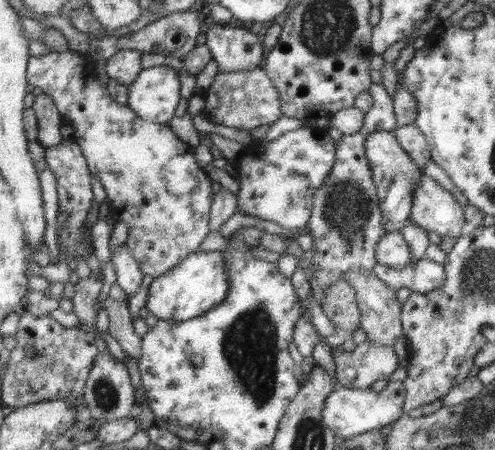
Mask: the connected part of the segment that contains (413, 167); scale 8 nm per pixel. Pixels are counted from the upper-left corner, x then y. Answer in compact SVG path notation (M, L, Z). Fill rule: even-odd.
M373 130L364 138L366 162L369 164L371 179L378 197L383 220L401 224L409 218L411 196L418 175L423 172L417 164L398 146L393 131Z

